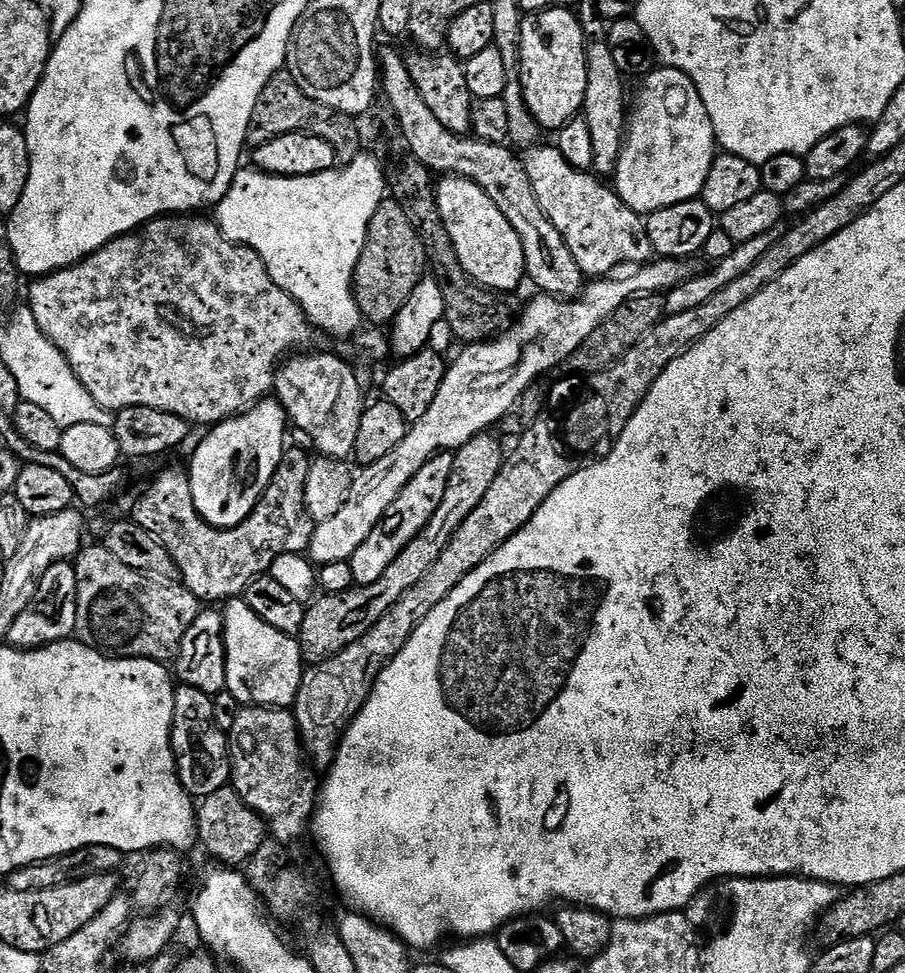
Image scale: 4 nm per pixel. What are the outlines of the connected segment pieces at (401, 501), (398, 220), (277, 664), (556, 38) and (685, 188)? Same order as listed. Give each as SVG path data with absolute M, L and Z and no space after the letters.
M448 450L431 456L422 466L422 470L418 470L418 474L414 474L414 478L406 482L402 494L398 494L390 510L382 514L378 526L370 530L370 538L366 538L366 542L362 542L358 550L354 550L354 554L347 562L350 570L354 570L357 585L378 582L378 578L386 574L386 566L390 566L390 562L394 562L394 558L398 558L398 554L402 554L402 550L410 546L410 542L420 533L422 526L426 526L426 522L434 518L434 510L438 510L442 497L446 495L446 486L450 486L452 458L453 453Z
M385 198L378 210L374 210L368 241L352 279L361 317L372 326L391 325L402 306L406 306L406 298L414 294L414 286L418 286L418 282L425 279L427 268L426 250L418 234L414 234L410 218L406 218L399 200Z
M242 598L227 601L222 615L228 679L226 691L234 694L241 706L291 709L298 698L298 686L306 667L299 639L274 630L274 626L266 626Z
M548 8L522 19L520 81L530 114L541 129L559 130L581 115L586 98L588 49L579 15L567 8Z
M658 66L648 76L643 77L640 93L636 96L636 105L631 105L626 120L624 149L620 151L620 161L614 177L614 191L630 206L630 210L647 214L657 212L666 206L678 206L678 202L695 200L706 186L706 174L716 161L718 145L710 114L702 102L702 94L694 82L682 70Z

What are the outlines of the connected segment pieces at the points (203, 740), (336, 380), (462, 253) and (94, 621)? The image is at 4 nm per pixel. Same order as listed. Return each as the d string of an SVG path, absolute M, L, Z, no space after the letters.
M180 684L174 694L174 714L172 715L172 753L176 759L176 773L193 798L203 798L214 794L214 790L225 787L232 774L230 759L230 740L223 730L214 722L214 702L202 690L194 690L194 686Z
M311 352L293 355L277 367L274 396L283 406L291 427L293 424L298 431L305 432L320 456L347 461L352 456L358 422L362 422L366 407L364 392L355 370L346 361L326 352Z
M444 176L441 181L436 184L438 210L442 210L446 234L450 234L454 250L458 250L462 270L483 288L490 288L497 294L512 294L526 280L526 254L518 230L506 222L506 214L494 206L490 194L486 194L482 186L461 176Z
M103 546L85 547L74 563L78 578L75 639L113 658L175 661L186 630L202 611L201 601L189 588L130 570Z

